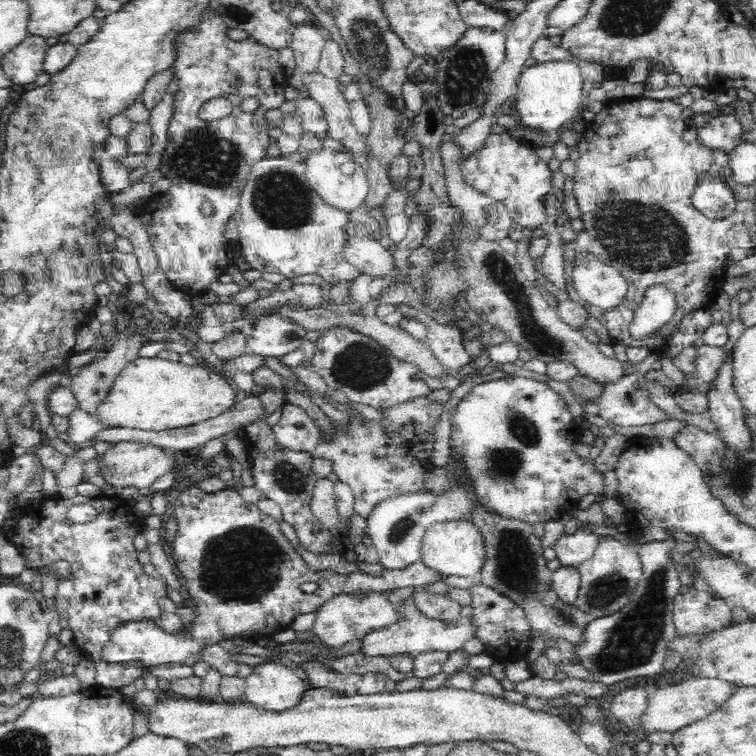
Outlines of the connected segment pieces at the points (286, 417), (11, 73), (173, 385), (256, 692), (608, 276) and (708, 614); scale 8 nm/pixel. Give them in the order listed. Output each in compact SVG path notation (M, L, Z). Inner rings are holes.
M286 403L282 417L272 427L275 439L294 450L312 452L321 441L318 427L300 405Z
M28 35L13 48L1 64L13 84L34 85L36 76L43 72L43 63L49 46L41 36Z
M136 357L114 376L112 384L108 386L105 398L96 406L95 416L98 423L104 427L138 429L143 431L156 431L166 429L184 428L197 422L214 418L224 410L236 404L235 392L231 387L230 379L219 375L209 366L194 364L188 366L158 357Z
M263 662L245 677L244 690L248 704L281 713L298 706L307 688L296 667Z
M594 252L574 256L571 278L578 296L598 312L618 310L628 298L628 280L615 267L600 261Z
M681 585L675 598L674 622L677 634L716 631L732 624L736 614L720 597L710 597L704 591Z

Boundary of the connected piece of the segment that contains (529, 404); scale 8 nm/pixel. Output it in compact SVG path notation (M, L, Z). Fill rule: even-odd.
M514 375L484 380L474 384L460 400L450 421L450 455L444 466L451 481L450 488L436 494L423 486L418 490L388 496L380 500L364 518L367 521L365 532L372 539L383 568L403 569L420 562L426 530L438 523L471 520L478 507L492 515L531 526L550 522L564 512L570 512L584 494L597 494L605 490L602 486L604 475L595 473L595 467L588 458L582 459L573 451L572 442L577 440L577 433L573 429L575 420L564 396L554 392L548 383Z

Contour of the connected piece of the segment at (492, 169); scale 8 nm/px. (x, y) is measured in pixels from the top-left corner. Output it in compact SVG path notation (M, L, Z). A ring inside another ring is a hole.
M507 132L492 133L485 147L461 166L462 180L484 196L502 201L510 218L522 227L534 230L548 220L544 197L551 192L552 172L548 163L536 155L531 145L521 144Z

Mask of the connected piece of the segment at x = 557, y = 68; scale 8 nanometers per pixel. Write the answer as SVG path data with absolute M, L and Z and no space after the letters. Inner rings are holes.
M542 62L527 66L517 80L516 114L526 128L544 132L558 130L576 115L582 100L583 79L574 62Z

